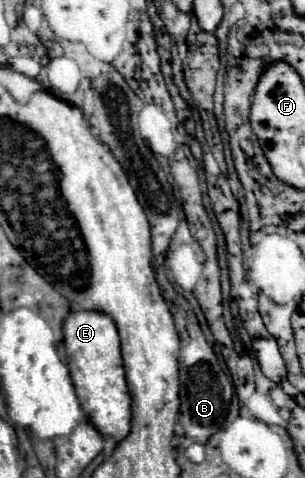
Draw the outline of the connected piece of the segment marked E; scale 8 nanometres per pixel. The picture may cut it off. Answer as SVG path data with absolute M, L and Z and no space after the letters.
M77 311L69 313L69 317L65 319L63 333L65 333L67 367L81 409L103 437L113 437L115 441L125 439L131 421L131 397L125 383L125 371L123 371L121 347L115 323L111 321L111 317L99 311Z

